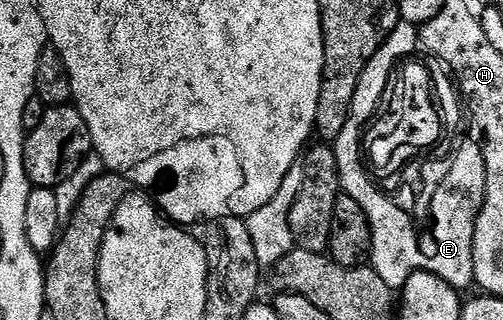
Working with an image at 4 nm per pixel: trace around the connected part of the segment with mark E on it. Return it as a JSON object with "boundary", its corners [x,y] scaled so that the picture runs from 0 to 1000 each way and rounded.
{"boundary":[[[795,69],[767,116],[763,138],[744,166],[744,178],[728,203],[720,241],[708,269],[704,316],[696,341],[696,366],[688,378],[688,403],[664,438],[670,484],[670,525],[676,531],[676,578],[682,606],[704,616],[732,681],[740,719],[740,781],[736,831],[750,847],[767,891],[781,903],[801,897],[809,869],[825,847],[859,847],[875,859],[895,894],[922,916],[942,884],[942,728],[946,681],[954,672],[964,628],[966,503],[960,456],[948,441],[915,434],[918,372],[891,372],[891,359],[867,359],[871,372],[871,422],[859,447],[839,447],[835,459],[819,459],[815,484],[803,484],[799,466],[783,466],[791,447],[775,447],[775,509],[755,528],[740,528],[744,497],[736,497],[736,472],[744,447],[779,428],[795,403],[799,331],[771,328],[755,306],[759,253],[769,244],[781,175],[811,172],[835,144],[835,103],[829,75]]]}

